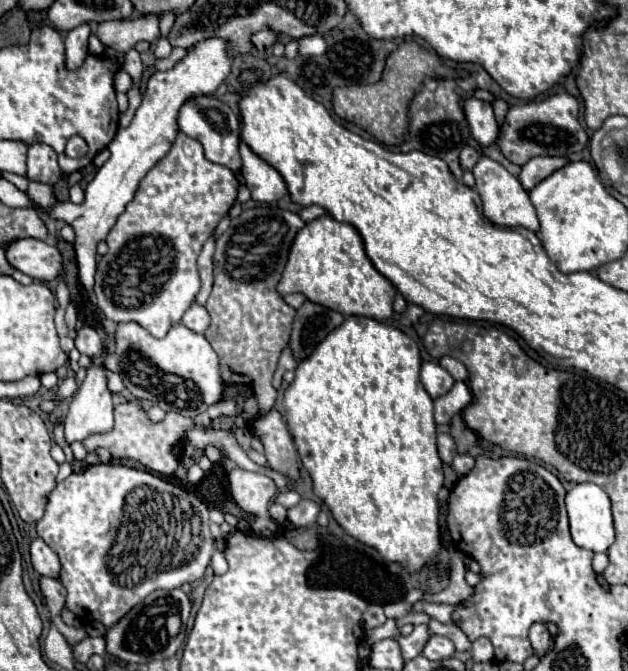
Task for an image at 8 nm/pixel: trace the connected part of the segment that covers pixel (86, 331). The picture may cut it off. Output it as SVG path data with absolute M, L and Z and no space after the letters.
M81 327L81 329L77 329L75 347L77 347L81 353L89 355L89 357L93 357L93 355L101 357L101 355L105 353L103 335L101 335L99 331L95 331L93 327Z

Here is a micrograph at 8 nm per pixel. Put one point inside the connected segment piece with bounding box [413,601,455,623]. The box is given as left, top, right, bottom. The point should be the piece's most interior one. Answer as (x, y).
(442, 612)

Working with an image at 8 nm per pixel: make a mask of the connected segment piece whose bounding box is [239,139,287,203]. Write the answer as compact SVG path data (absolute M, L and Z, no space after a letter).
M239 139L239 153L243 159L241 175L245 177L245 183L255 201L269 203L281 199L287 193L287 185L281 173L267 161L263 161L259 155L255 155L251 147L241 139Z

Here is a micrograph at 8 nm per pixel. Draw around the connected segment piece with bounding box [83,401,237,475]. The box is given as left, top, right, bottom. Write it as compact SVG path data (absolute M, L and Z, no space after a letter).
M129 401L123 405L115 407L115 427L109 433L103 435L91 435L83 441L83 445L87 449L97 449L97 447L105 447L113 457L117 459L135 459L141 465L145 465L147 469L161 473L161 475L171 475L171 471L177 469L179 459L177 459L177 445L181 441L181 433L185 433L193 423L199 423L203 427L209 427L209 423L223 415L223 411L237 411L237 403L235 401L219 401L217 405L211 405L205 413L197 415L195 419L187 419L183 415L177 413L167 413L167 417L161 423L151 423L147 413L143 411L139 401Z

